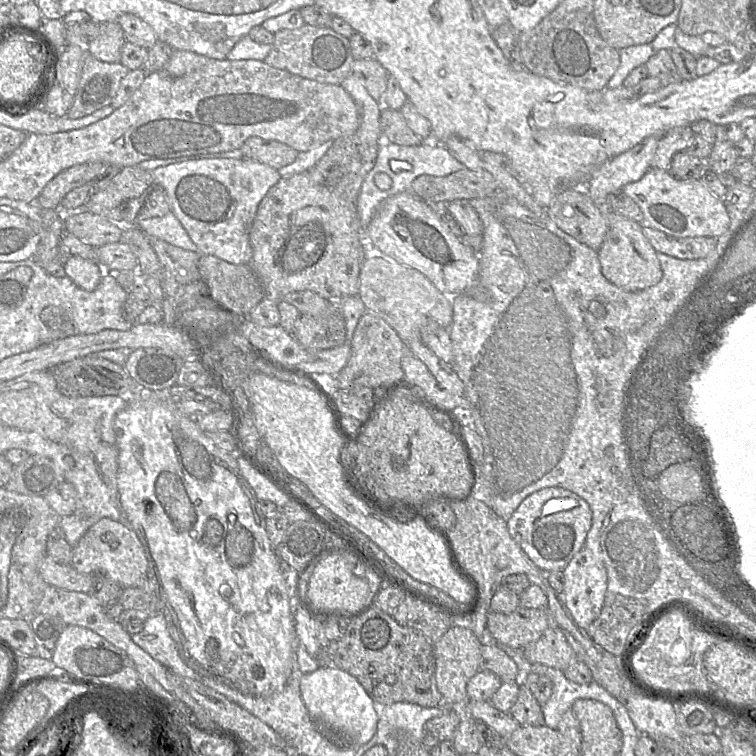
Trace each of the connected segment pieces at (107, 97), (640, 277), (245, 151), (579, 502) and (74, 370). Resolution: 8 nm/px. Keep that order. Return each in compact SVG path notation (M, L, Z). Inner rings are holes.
M86 51L77 91L66 116L77 119L110 105L128 72L120 62L103 62Z
M604 207L608 232L597 250L604 277L615 286L627 291L640 291L657 284L662 278L662 269L657 251L644 234L642 223L619 215Z
M260 137L248 138L240 148L244 158L255 160L276 169L293 163L298 151L282 142Z
M547 487L528 495L507 520L512 538L544 572L563 571L574 555L585 546L591 523L589 504L562 487Z
M95 356L76 358L41 371L50 371L56 381L58 392L69 398L113 395L122 397L129 403L135 394L140 394L142 389L146 389L130 377L123 365Z

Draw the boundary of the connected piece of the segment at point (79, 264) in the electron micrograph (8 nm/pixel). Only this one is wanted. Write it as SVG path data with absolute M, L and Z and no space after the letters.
M71 255L63 265L66 275L80 288L94 291L105 273L104 268L96 260L84 259Z

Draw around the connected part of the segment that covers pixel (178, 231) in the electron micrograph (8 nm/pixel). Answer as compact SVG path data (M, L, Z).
M172 211L162 217L141 220L138 227L148 236L153 236L184 250L200 253L187 231Z

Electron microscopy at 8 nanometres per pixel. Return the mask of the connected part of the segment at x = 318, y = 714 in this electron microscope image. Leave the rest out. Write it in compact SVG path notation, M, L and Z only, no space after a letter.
M321 665L314 672L301 675L300 693L318 731L339 747L358 748L375 735L377 704L350 673L333 665Z

